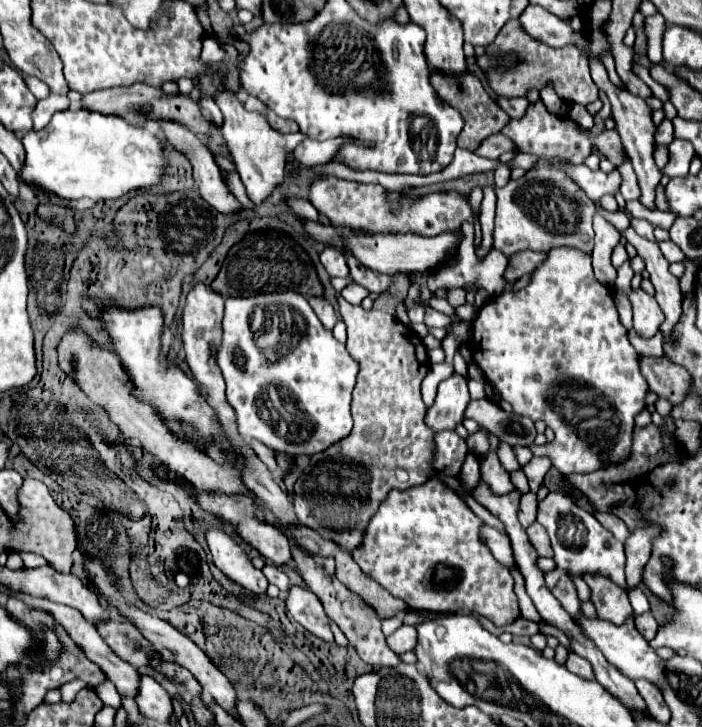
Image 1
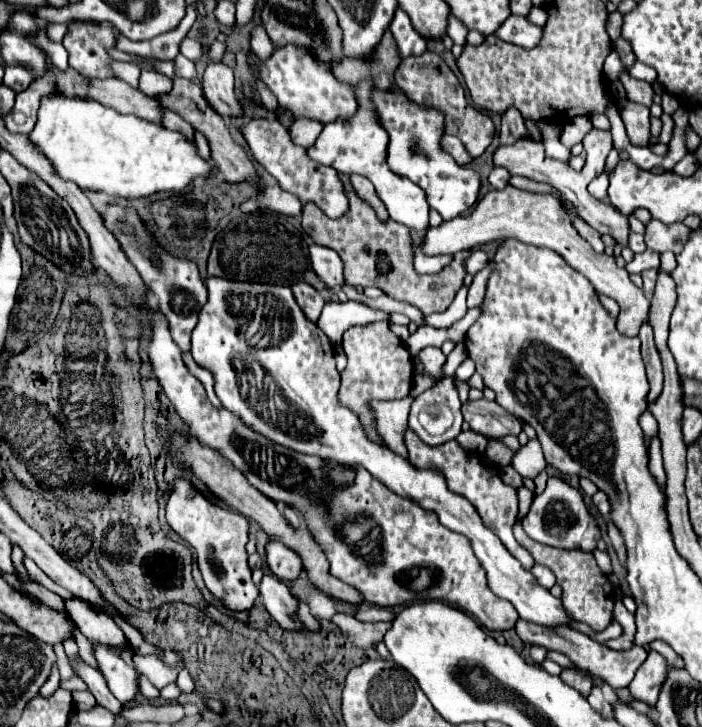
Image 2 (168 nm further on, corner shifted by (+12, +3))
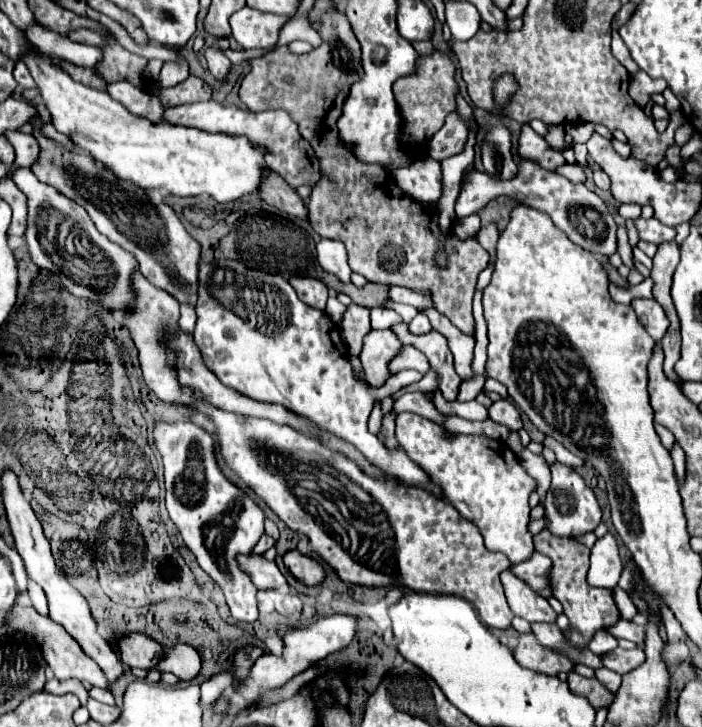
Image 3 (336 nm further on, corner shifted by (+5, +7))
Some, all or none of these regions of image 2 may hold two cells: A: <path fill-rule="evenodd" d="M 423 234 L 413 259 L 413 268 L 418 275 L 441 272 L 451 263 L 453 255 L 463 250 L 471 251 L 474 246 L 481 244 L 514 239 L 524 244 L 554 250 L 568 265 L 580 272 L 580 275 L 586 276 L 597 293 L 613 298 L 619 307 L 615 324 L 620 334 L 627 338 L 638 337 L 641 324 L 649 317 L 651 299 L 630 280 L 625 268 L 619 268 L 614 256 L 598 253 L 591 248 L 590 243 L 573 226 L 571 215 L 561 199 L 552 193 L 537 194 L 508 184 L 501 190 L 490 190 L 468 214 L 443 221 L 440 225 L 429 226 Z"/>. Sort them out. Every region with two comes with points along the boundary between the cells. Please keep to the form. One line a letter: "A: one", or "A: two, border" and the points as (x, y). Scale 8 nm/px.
A: two, border (418, 247), (428, 255), (452, 255)

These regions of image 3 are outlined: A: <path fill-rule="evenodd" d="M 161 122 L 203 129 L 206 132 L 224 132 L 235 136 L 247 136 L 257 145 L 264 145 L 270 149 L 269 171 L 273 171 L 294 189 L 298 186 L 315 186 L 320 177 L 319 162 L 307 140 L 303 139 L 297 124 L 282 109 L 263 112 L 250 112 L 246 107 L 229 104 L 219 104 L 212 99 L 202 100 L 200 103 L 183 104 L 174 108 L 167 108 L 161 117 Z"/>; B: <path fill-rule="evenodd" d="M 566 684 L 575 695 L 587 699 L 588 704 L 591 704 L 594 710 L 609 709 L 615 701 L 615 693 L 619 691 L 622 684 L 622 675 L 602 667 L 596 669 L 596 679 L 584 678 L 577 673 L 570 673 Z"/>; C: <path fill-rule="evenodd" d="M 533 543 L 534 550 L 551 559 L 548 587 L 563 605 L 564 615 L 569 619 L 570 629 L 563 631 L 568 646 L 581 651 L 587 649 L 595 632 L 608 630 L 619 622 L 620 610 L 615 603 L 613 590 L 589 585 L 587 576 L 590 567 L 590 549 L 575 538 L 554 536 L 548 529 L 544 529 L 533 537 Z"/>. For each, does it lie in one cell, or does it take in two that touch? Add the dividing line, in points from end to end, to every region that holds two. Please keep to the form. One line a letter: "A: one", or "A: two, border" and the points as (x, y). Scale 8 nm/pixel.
A: one
B: two, border (595, 679), (598, 679), (614, 693)
C: one

